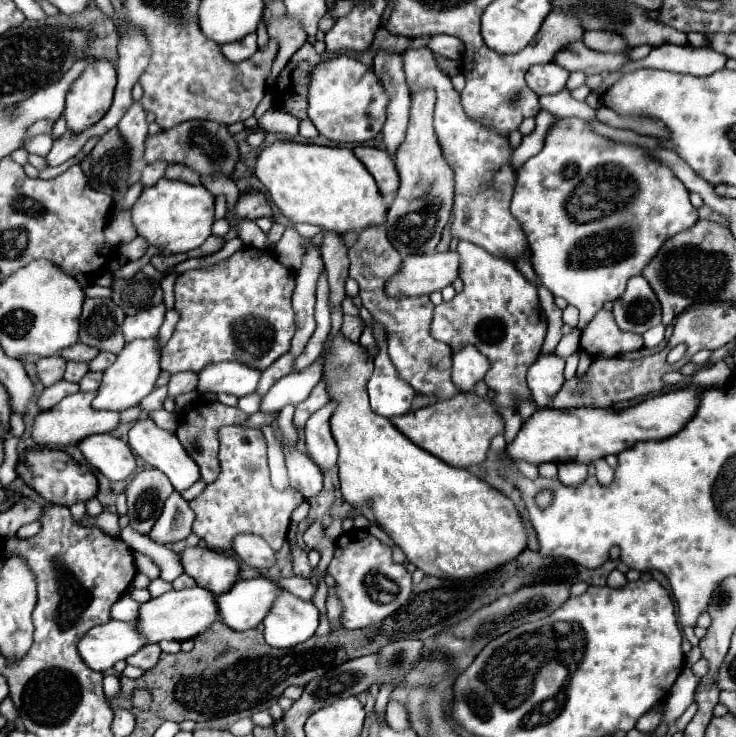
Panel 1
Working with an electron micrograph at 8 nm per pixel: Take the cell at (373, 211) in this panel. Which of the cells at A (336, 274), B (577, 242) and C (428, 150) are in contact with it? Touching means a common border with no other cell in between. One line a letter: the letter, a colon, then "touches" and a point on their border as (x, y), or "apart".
A: touches (334, 232)
B: apart
C: touches (386, 213)

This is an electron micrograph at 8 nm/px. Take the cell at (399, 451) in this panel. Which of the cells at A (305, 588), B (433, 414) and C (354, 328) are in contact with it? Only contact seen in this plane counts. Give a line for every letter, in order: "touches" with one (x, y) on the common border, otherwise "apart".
A: apart
B: touches (424, 449)
C: touches (347, 339)

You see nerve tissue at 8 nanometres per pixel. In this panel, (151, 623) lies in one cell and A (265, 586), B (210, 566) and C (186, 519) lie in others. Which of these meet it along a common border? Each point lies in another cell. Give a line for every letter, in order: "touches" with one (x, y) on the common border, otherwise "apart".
A: touches (216, 606)
B: touches (205, 589)
C: apart

